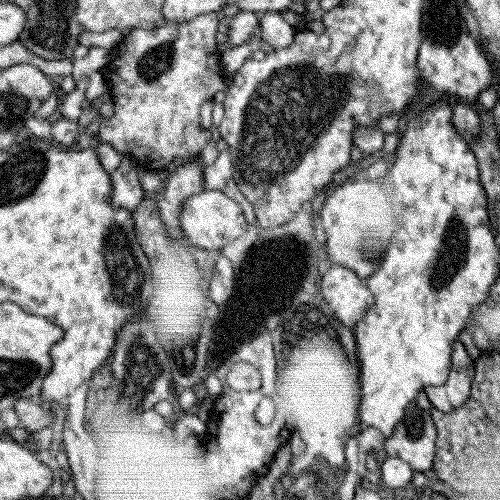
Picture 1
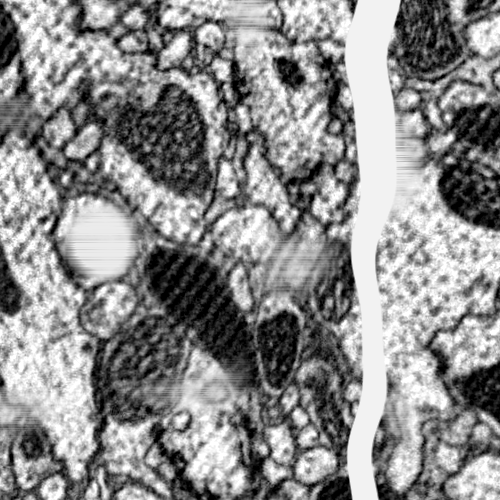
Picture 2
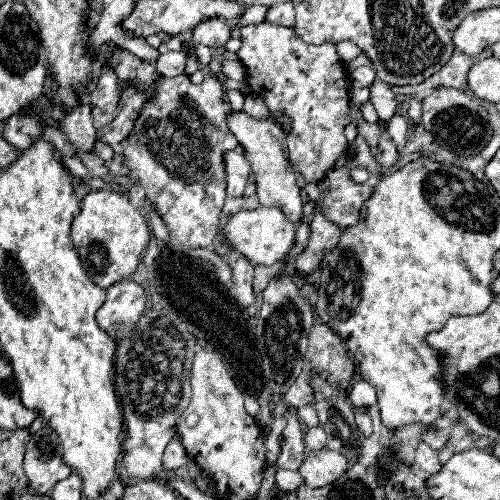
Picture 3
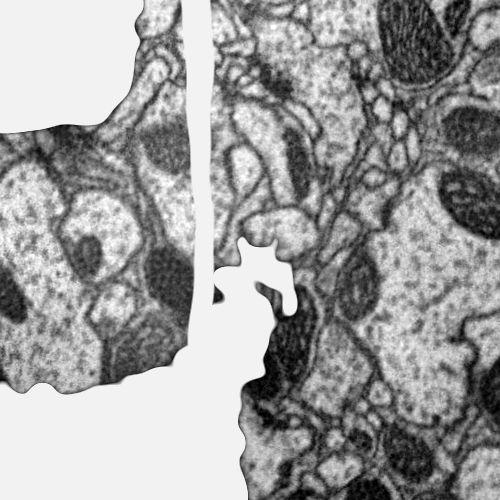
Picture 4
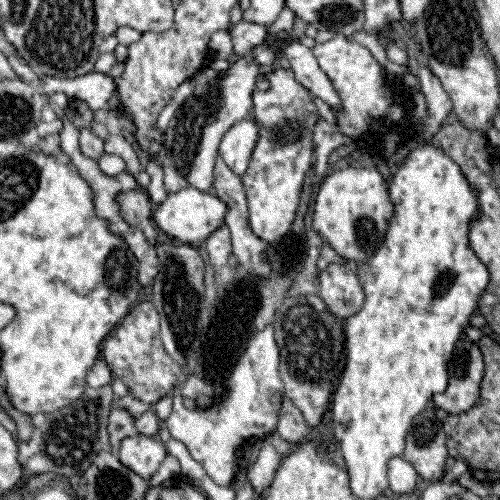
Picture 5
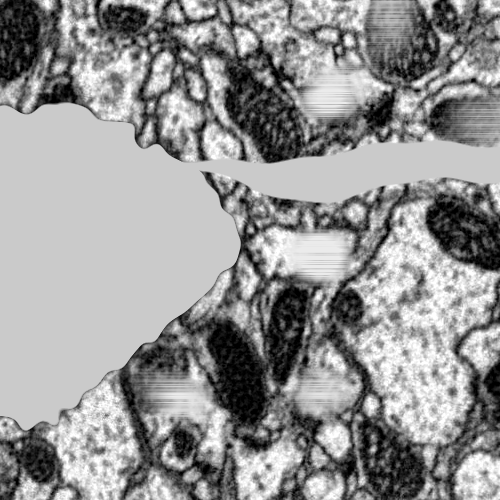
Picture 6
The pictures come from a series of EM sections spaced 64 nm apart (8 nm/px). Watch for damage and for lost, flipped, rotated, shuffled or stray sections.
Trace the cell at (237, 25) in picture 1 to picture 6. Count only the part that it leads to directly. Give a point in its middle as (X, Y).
(198, 3)

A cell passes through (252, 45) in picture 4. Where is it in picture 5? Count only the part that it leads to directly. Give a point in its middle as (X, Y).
(220, 101)

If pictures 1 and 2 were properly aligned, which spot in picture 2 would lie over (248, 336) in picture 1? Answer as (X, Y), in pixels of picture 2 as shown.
(214, 350)

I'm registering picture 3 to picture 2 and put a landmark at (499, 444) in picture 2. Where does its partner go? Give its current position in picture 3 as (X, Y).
(477, 443)

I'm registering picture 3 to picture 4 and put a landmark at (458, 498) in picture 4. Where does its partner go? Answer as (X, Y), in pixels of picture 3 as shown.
(445, 499)

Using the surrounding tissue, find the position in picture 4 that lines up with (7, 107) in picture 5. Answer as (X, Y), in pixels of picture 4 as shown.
(469, 124)

